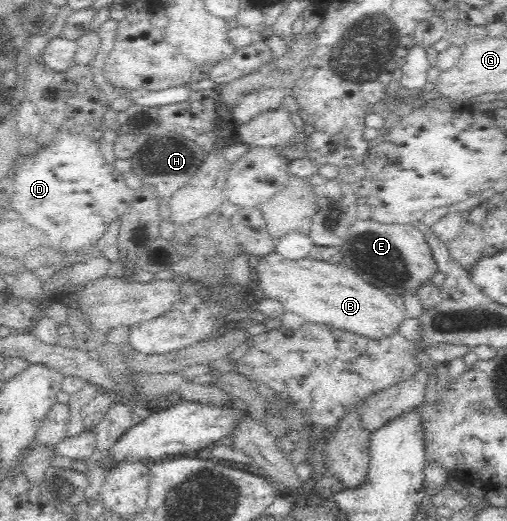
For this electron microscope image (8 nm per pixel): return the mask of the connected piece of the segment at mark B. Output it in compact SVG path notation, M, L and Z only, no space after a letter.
M271 252L261 258L259 265L254 269L253 277L257 278L259 286L267 298L278 300L283 304L285 312L295 312L305 323L322 325L335 331L339 330L379 341L399 334L402 324L408 319L404 297L377 290L376 286L363 282L355 272L351 272L349 268L345 268L341 264L333 266L333 264L321 260L315 262L311 258L287 260L279 253Z

